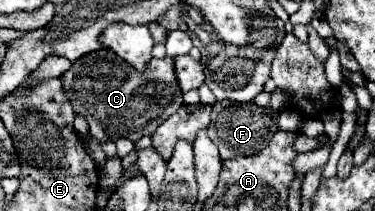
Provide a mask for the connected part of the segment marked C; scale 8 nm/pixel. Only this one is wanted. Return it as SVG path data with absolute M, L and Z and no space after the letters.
M98 49L74 61L72 69L60 77L64 93L72 103L82 103L84 119L90 125L90 135L98 141L130 139L136 141L142 135L152 135L160 123L174 115L182 105L182 91L176 83L176 71L172 67L174 57L152 59L146 71L138 73L134 67L112 55L108 49Z

